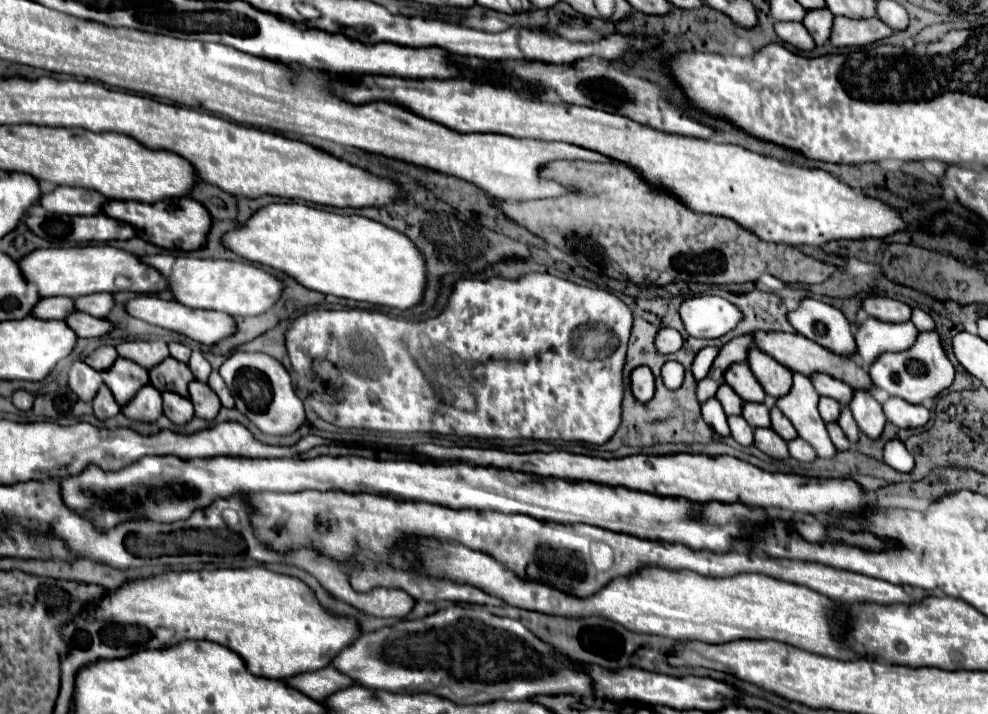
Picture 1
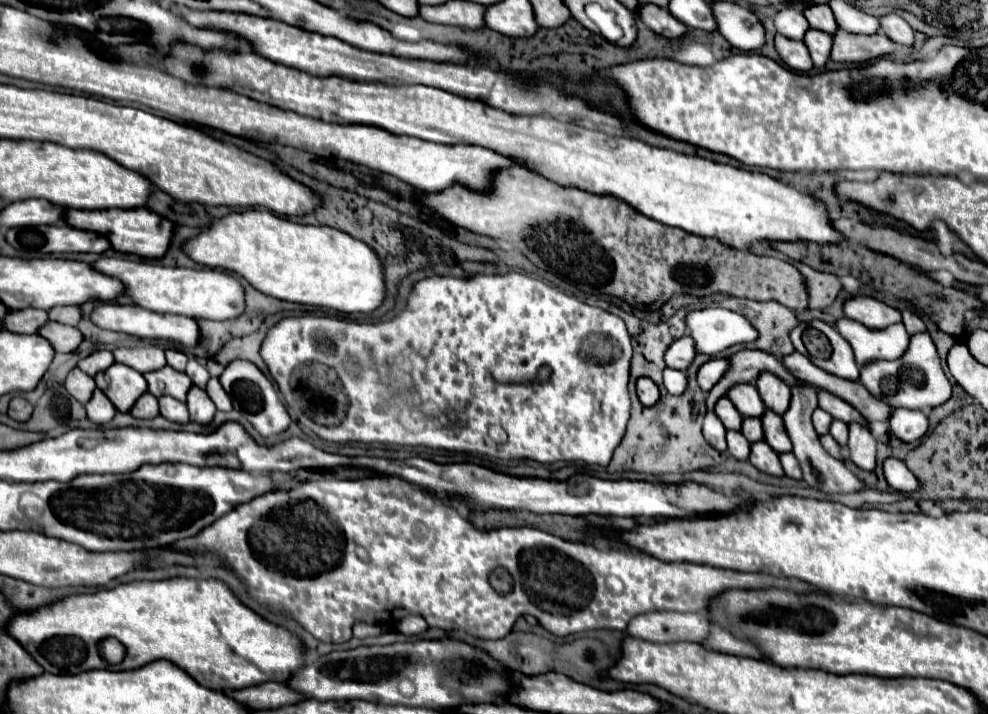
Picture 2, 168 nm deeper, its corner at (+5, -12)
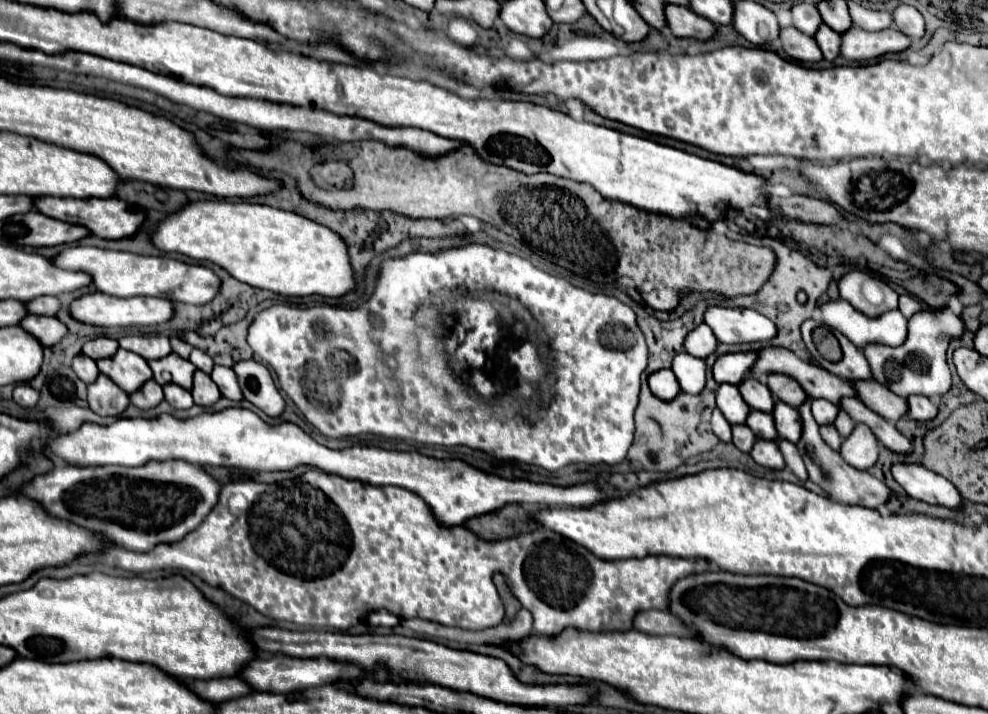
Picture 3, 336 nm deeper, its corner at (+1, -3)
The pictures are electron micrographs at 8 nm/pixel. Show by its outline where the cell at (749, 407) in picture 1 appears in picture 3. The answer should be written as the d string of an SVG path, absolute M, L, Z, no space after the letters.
M751 411L745 425L755 433L757 439L771 439L777 441L777 431L773 425L773 415L771 413L763 413L763 411Z

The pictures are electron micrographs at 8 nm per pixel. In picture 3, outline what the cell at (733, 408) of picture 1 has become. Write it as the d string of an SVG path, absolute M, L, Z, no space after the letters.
M723 383L719 385L719 391L717 391L717 407L723 411L725 419L731 423L731 425L737 425L737 423L745 423L747 415L749 415L749 407L747 403L743 403L743 397L739 395L739 389L731 383Z

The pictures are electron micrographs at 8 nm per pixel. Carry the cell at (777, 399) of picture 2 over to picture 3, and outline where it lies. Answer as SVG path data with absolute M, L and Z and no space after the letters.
M769 373L767 387L771 389L771 393L773 393L779 401L783 401L783 403L787 403L787 405L791 405L791 407L799 407L799 405L807 399L807 393L801 389L801 385L799 385L795 379L787 377L787 375Z

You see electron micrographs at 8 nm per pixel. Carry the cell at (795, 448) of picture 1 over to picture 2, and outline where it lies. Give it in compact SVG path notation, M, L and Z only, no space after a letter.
M785 452L785 454L779 454L779 458L783 464L785 476L789 476L793 480L801 480L801 468L799 468L799 462L795 460L795 456L791 452Z

